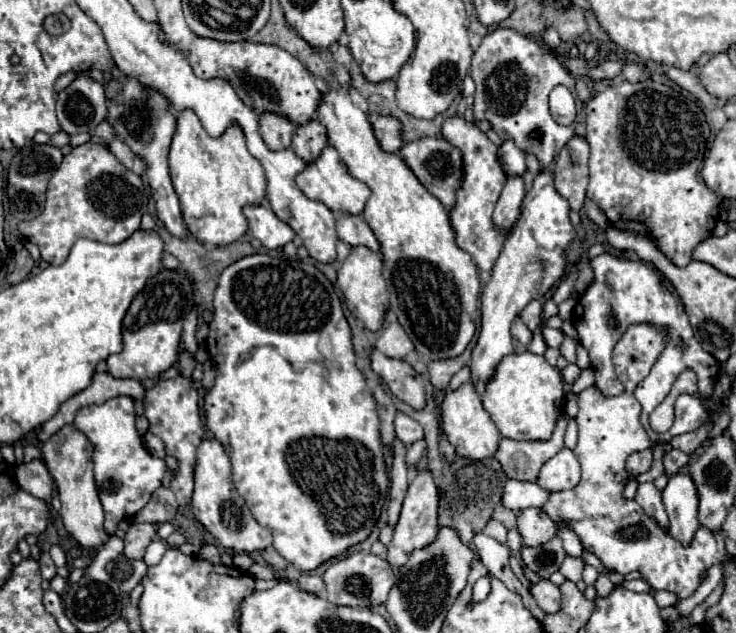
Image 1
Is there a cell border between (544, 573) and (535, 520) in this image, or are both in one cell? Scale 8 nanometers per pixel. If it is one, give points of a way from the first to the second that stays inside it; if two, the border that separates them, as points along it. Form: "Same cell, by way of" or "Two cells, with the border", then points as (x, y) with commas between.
Two cells, with the border (524, 546), (534, 548), (539, 547), (539, 545), (544, 545), (545, 543), (547, 543), (547, 541), (551, 541), (553, 537), (558, 536)

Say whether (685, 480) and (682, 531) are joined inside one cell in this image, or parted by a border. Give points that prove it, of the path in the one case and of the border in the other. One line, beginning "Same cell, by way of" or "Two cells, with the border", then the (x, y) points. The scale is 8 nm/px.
Same cell, by way of (684, 506)

